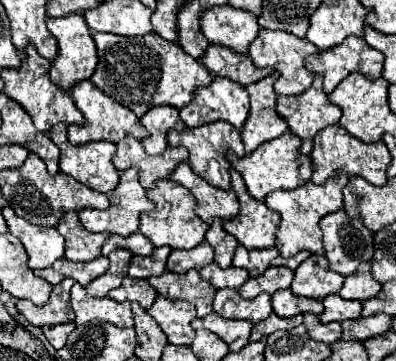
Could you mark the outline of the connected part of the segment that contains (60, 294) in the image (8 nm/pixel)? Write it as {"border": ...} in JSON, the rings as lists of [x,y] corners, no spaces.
{"border":[[[65,278],[61,284],[57,284],[47,300],[45,306],[35,306],[31,300],[17,300],[17,310],[33,324],[33,326],[53,326],[63,322],[73,322],[75,314],[69,306],[69,292],[75,280]]]}

